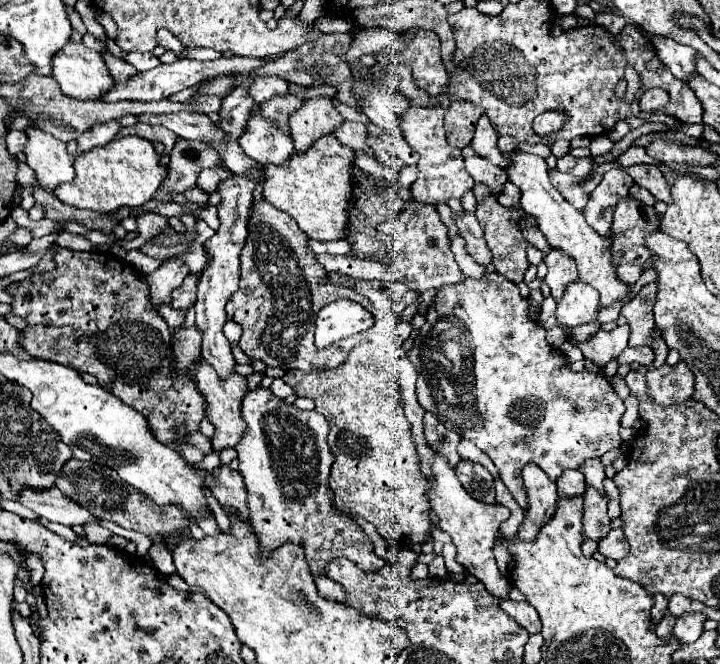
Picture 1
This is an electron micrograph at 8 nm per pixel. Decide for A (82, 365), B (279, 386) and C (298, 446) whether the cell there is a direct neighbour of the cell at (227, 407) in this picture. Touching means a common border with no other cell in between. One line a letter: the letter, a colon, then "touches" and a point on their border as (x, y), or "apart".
A: touches (199, 391)
B: apart
C: touches (243, 418)

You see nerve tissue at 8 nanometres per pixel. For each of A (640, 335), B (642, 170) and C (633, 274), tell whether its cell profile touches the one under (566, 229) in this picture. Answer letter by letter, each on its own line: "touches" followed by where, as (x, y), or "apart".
A: touches (626, 301)
B: apart
C: touches (620, 278)

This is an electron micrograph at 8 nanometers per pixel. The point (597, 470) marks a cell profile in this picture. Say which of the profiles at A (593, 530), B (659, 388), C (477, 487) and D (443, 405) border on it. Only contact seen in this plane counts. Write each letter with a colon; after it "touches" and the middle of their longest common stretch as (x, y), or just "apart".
A: touches (599, 492)
B: apart
C: apart
D: touches (587, 459)

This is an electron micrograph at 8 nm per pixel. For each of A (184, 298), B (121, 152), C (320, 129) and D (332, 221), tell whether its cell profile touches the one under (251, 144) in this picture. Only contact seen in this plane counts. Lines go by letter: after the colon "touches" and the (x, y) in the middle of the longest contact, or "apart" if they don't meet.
A: apart
B: apart
C: touches (293, 143)
D: touches (280, 166)

